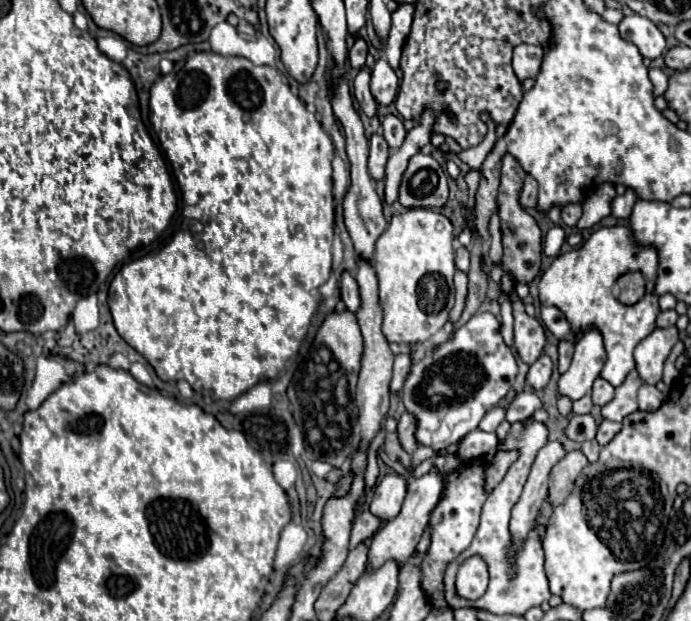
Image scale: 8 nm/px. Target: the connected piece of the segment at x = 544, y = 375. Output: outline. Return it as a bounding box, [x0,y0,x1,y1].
[527,353,551,391]

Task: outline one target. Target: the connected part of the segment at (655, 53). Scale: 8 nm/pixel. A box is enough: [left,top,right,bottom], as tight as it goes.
[619,15,667,59]

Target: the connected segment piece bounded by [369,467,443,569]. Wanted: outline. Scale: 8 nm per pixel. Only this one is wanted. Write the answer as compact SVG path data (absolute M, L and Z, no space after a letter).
M433 467L423 477L409 481L407 497L405 497L405 503L403 503L399 515L395 519L387 521L375 533L375 537L373 537L371 545L369 545L369 567L377 569L385 561L389 561L389 559L395 559L399 565L403 565L409 559L409 555L415 551L415 547L417 547L417 543L419 543L419 539L423 535L423 529L429 523L429 513L433 511L433 505L437 505L439 495L441 495L441 489L443 489L443 473L437 467Z

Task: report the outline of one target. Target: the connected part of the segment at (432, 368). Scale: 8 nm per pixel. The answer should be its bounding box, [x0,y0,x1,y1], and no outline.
[403,315,517,451]

